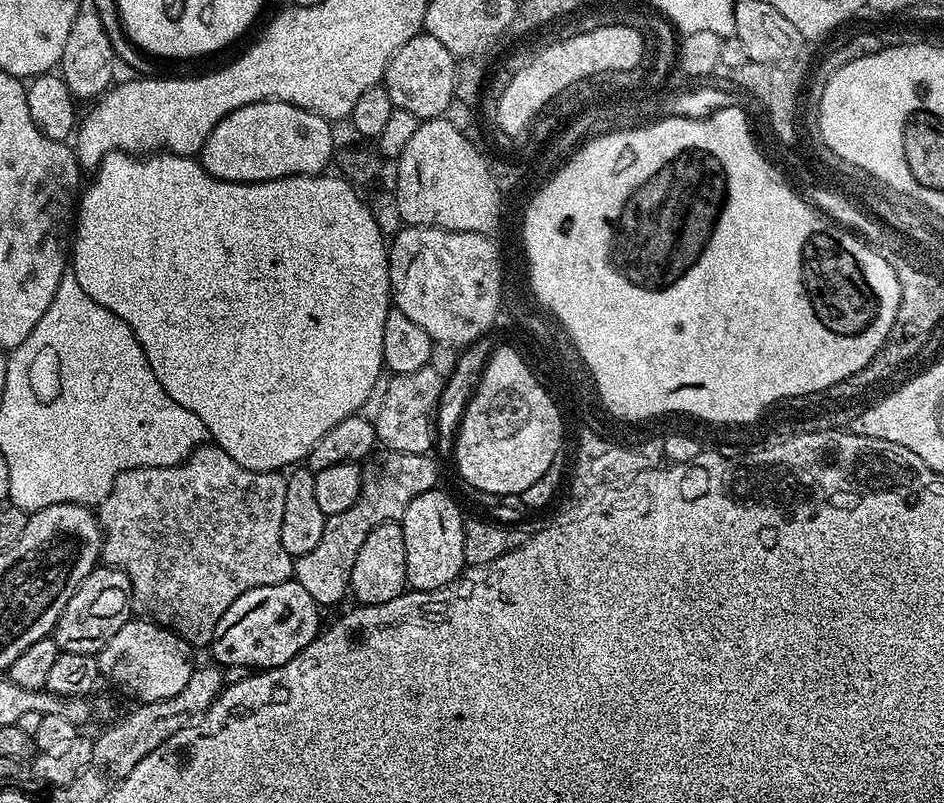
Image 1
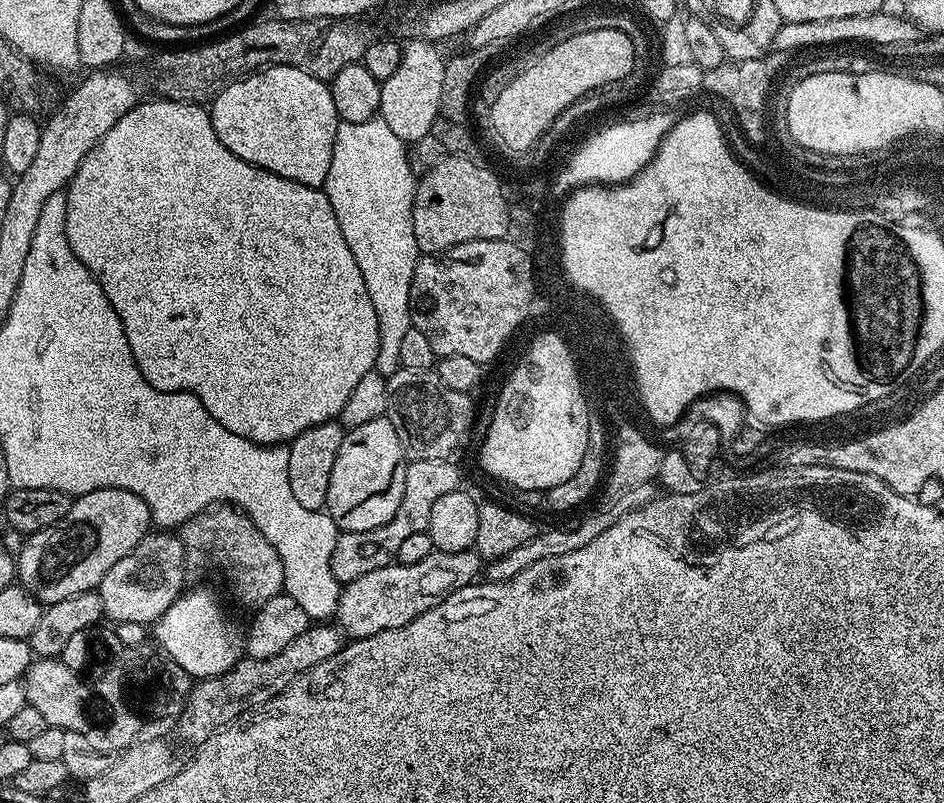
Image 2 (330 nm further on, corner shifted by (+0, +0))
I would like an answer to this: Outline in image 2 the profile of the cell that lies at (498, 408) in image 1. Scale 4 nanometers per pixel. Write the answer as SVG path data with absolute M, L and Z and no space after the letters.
M541 331L536 335L529 342L524 357L513 366L508 381L501 386L500 397L494 400L489 432L479 448L480 464L493 476L493 481L522 490L545 491L574 478L577 473L589 437L590 407L577 357L567 341L556 331Z

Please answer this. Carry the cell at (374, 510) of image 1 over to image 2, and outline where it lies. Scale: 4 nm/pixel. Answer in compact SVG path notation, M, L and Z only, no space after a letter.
M422 458L409 459L405 470L405 489L402 491L401 505L397 512L385 525L376 529L361 532L343 532L336 540L334 554L330 558L330 566L341 586L354 582L354 578L362 578L362 574L370 574L370 570L378 570L382 566L393 563L398 554L398 546L402 546L410 534L427 532L430 526L430 513L438 503L442 494L450 494L461 487L460 468L455 459Z

